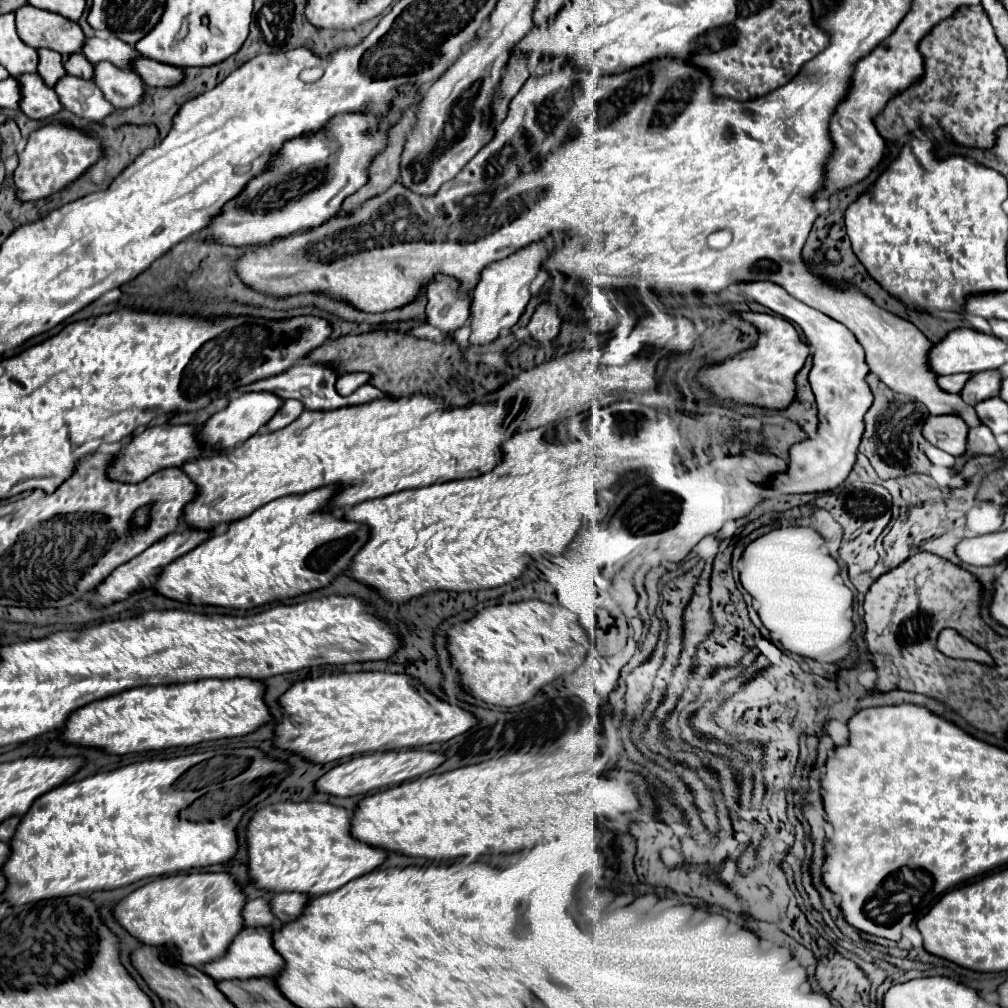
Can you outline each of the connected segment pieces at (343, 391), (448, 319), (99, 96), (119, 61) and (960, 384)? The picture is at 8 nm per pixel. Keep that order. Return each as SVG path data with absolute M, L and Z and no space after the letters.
M348 374L348 378L338 378L336 392L340 396L350 396L362 384L364 384L364 374Z
M436 278L432 286L428 286L426 296L426 322L430 326L440 328L448 336L464 326L466 318L470 316L470 296L460 294L452 278Z
M66 74L56 82L54 90L60 96L62 106L80 118L100 122L114 112L114 108L104 98L102 90L96 86L94 80L72 78Z
M100 36L88 38L84 42L84 46L82 46L82 54L92 64L108 60L108 62L112 62L116 66L122 66L124 70L132 70L132 58L140 56L140 54L136 54L136 50L132 46L128 46L126 42L120 42L114 36L108 36L108 38L100 38Z
M952 374L952 376L940 376L936 382L938 382L940 390L958 394L964 388L964 384L966 384L968 378L970 378L970 374Z

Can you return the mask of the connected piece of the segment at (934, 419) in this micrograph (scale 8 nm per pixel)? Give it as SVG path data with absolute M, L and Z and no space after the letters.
M956 414L928 416L922 426L922 436L952 456L962 456L966 452L966 434L968 426Z

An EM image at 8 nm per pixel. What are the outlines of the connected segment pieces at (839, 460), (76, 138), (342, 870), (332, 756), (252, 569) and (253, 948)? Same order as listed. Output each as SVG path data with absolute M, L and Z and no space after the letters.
M750 282L748 286L738 288L754 302L798 324L806 334L808 346L812 350L812 370L808 380L818 404L818 432L814 438L808 438L790 448L788 468L784 472L774 474L768 486L772 486L772 490L780 494L834 490L846 480L856 462L856 450L864 434L864 414L872 406L872 392L864 380L868 374L864 350L846 326L806 306L804 302L798 302L772 282Z
M50 122L34 130L24 150L18 154L18 168L14 170L16 198L20 202L36 202L60 192L74 184L104 154L106 148L102 146L100 138L92 138L68 122Z
M280 802L256 810L246 828L250 880L266 892L300 892L314 898L376 870L386 860L386 850L354 840L350 822L344 808L322 802Z
M358 672L308 678L292 684L278 698L278 704L282 708L282 720L274 728L274 746L298 754L312 764L326 764L378 750L446 742L476 724L472 714L440 702L406 674Z
M326 486L300 496L284 496L260 506L250 516L232 522L226 532L212 534L204 544L168 564L158 576L160 586L156 582L156 592L178 602L192 602L196 606L210 604L234 610L252 610L256 606L296 598L300 594L308 594L328 586L338 574L342 574L350 566L352 556L368 540L366 526L342 520L342 516L334 516L330 512L320 512L320 508L328 504L336 490L336 486Z
M244 928L240 934L236 934L226 954L214 962L208 962L202 968L202 972L210 976L214 982L222 982L222 980L232 980L232 978L238 978L238 980L272 978L282 970L282 966L284 966L284 960L272 946L272 930L270 928Z

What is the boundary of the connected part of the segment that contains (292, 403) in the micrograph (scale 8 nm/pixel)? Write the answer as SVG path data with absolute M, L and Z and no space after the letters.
M284 400L282 406L278 408L278 412L270 418L268 432L276 432L276 430L288 426L290 422L294 422L300 416L300 412L304 412L304 406L300 406L300 402L296 402L296 400Z

